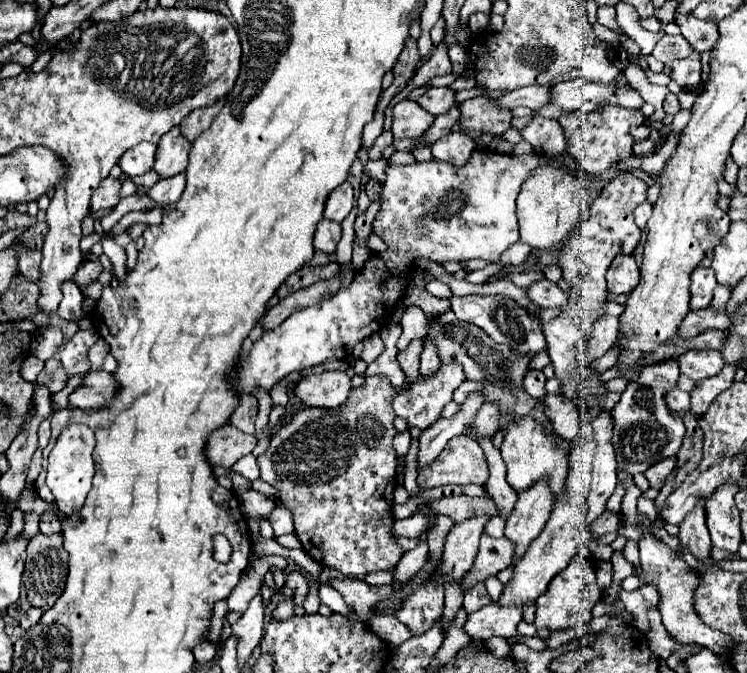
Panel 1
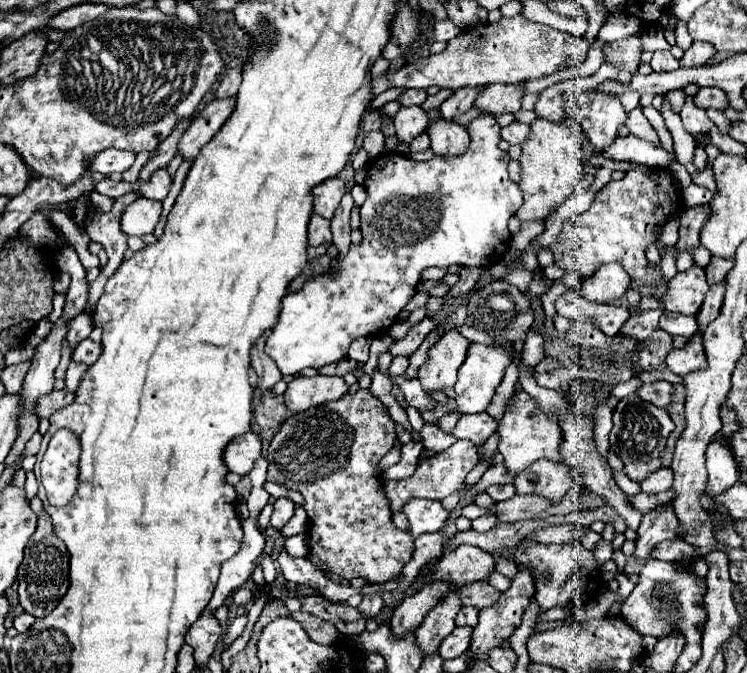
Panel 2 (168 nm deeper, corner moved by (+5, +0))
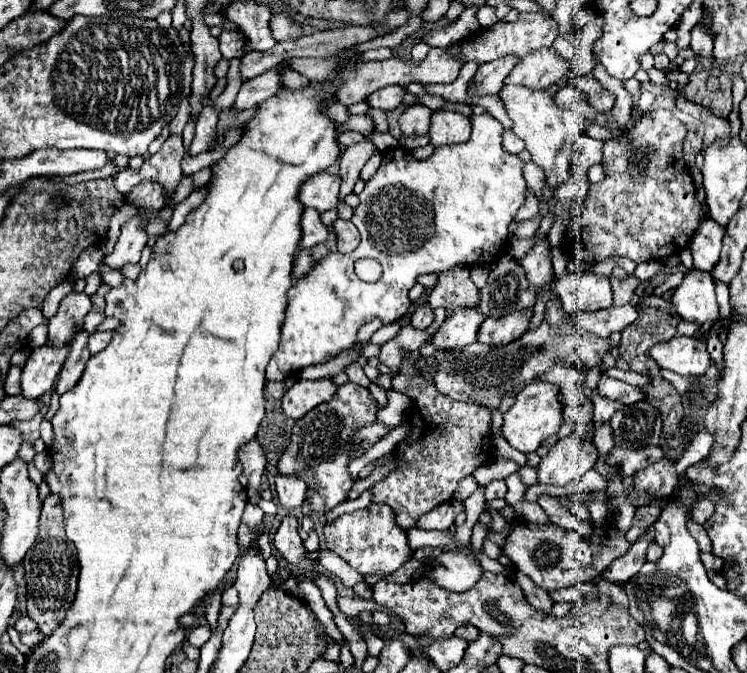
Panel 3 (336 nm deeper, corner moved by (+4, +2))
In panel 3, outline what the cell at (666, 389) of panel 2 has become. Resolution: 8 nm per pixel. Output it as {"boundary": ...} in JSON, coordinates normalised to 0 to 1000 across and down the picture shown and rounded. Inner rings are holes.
{"boundary":[[[805,557],[799,581],[802,581],[802,587],[807,587],[813,593],[831,596],[834,602],[845,602],[850,596],[863,593],[863,584],[855,575],[847,575],[847,572],[837,569],[837,566],[829,566],[829,563],[818,563],[813,557]]]}

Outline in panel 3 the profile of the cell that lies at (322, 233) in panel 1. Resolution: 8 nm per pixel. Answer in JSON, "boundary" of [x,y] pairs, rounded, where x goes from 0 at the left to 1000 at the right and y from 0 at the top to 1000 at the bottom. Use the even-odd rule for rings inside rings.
{"boundary":[[[411,311],[406,314],[403,325],[403,340],[406,340],[406,355],[403,355],[403,370],[408,367],[422,367],[438,355],[438,337],[430,328],[430,316]]]}

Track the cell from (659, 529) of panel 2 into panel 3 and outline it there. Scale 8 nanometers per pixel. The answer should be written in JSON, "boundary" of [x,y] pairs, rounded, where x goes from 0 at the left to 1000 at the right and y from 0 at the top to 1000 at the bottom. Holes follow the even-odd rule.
{"boundary":[[[869,780],[866,789],[850,807],[845,807],[842,819],[807,848],[807,860],[821,866],[837,866],[847,854],[853,854],[863,837],[863,822],[871,807],[877,807],[877,780]]]}

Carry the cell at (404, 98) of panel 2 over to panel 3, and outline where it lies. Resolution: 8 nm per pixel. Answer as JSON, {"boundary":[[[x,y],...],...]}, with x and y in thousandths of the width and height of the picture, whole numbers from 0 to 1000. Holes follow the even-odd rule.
{"boundary":[[[526,126],[526,129],[515,129],[510,135],[502,135],[499,141],[494,141],[491,153],[497,159],[505,159],[505,162],[513,162],[513,165],[526,165],[531,162],[534,156],[539,156],[539,141],[545,138],[542,129],[537,126]]]}

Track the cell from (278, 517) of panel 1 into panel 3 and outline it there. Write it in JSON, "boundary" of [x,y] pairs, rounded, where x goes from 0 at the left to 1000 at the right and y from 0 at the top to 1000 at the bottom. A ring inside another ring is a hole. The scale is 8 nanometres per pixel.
{"boundary":[[[371,706],[368,709],[368,730],[371,730],[373,747],[379,750],[379,756],[392,762],[406,750],[411,721],[408,721],[408,715],[403,715],[398,709],[376,709],[376,706]]]}

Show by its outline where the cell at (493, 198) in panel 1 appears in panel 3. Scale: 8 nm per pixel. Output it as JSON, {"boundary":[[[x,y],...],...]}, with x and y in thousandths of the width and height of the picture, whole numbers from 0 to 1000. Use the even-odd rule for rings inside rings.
{"boundary":[[[631,171],[631,183],[633,195],[625,212],[585,218],[569,239],[556,236],[550,227],[539,224],[539,218],[510,227],[510,245],[497,269],[489,272],[489,281],[481,290],[483,302],[470,325],[483,346],[481,367],[470,376],[440,376],[414,403],[411,412],[395,418],[384,432],[387,453],[376,486],[376,507],[357,542],[357,563],[376,566],[376,560],[398,557],[414,542],[443,536],[456,522],[467,519],[475,510],[481,486],[502,471],[513,480],[531,477],[550,456],[548,429],[558,421],[561,409],[598,403],[609,394],[660,394],[663,385],[679,373],[679,337],[692,311],[703,302],[703,266],[697,257],[700,239],[692,230],[673,224],[673,186],[660,171]],[[486,382],[510,391],[513,406],[507,418],[489,421],[475,409],[473,391]]]}

